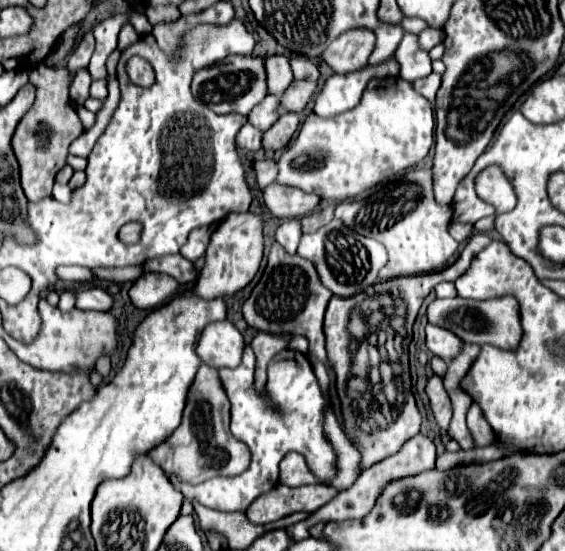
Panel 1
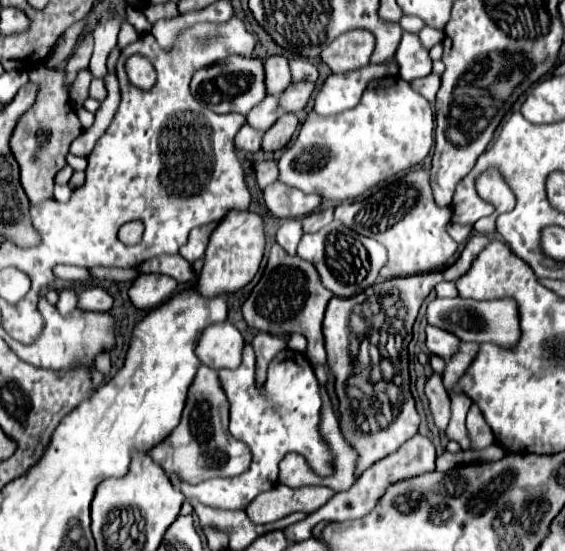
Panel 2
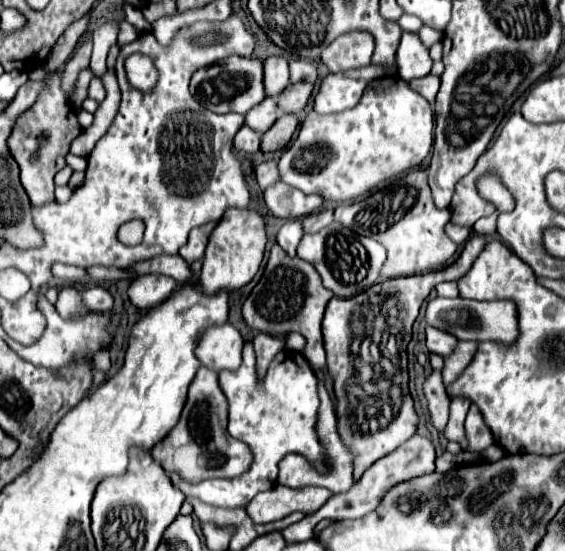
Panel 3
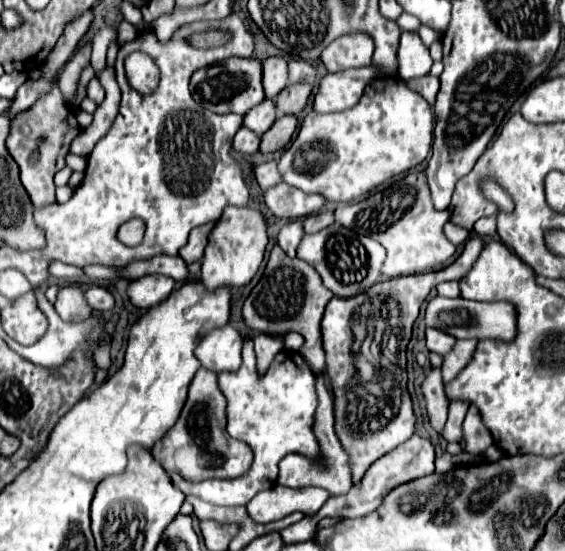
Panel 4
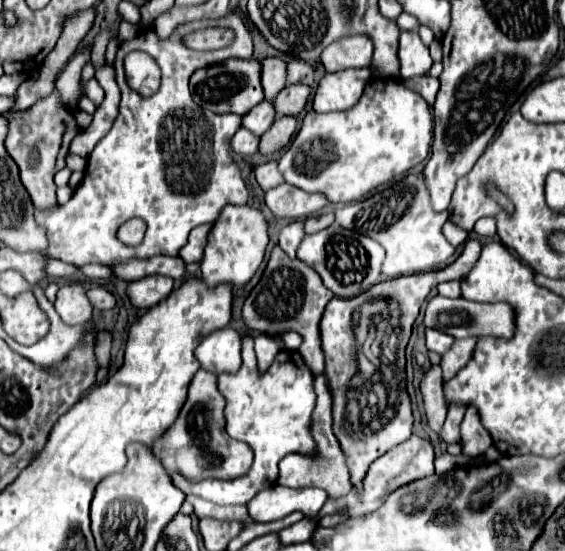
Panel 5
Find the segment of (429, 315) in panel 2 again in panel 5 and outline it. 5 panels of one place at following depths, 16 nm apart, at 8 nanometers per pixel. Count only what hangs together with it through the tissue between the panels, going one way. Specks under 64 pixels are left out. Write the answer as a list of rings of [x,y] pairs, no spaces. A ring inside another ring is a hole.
[[[434,296],[428,302],[426,316],[424,316],[426,328],[440,330],[452,338],[468,338],[468,336],[502,336],[510,338],[514,332],[514,310],[508,304],[476,304],[464,298],[452,300],[446,296]]]

